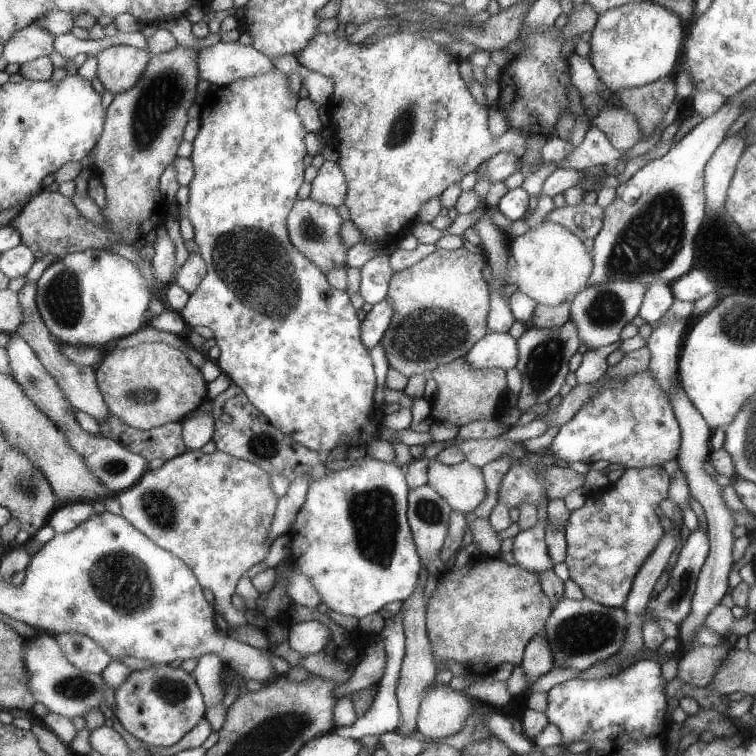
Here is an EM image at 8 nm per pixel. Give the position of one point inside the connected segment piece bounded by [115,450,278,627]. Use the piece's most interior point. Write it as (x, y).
(214, 511)

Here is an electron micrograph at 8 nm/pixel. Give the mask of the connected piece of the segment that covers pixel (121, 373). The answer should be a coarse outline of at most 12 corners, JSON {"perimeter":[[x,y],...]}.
{"perimeter":[[163,342],[115,349],[95,375],[137,429],[208,399],[202,371]]}

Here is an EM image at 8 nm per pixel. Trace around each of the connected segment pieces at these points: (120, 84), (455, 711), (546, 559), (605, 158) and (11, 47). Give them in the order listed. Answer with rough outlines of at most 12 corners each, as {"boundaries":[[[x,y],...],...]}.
{"boundaries":[[[112,45],[96,55],[97,77],[114,95],[130,90],[152,58]],[[446,683],[427,689],[416,728],[440,740],[464,728],[477,700]],[[547,509],[514,537],[515,562],[533,573],[550,570]],[[593,126],[557,168],[614,165],[623,153]],[[31,23],[3,44],[8,63],[26,64],[54,51],[55,36]]]}

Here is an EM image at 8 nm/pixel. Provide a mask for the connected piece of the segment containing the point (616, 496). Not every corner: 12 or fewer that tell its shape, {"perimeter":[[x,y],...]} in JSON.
{"perimeter":[[663,466],[587,493],[564,529],[569,578],[622,607],[665,534]]}

